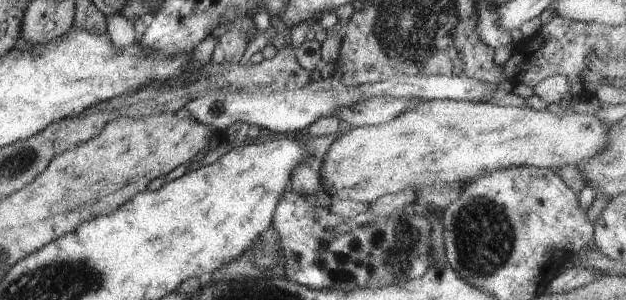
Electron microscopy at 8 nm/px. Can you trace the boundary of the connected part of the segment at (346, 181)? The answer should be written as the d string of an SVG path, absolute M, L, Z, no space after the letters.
M422 100L384 124L351 128L339 134L321 160L321 185L333 203L340 199L353 199L372 204L384 195L407 187L418 190L451 182L466 185L500 169L522 165L552 170L565 165L579 166L607 145L610 125L591 114L570 112L566 115L555 107L538 111L532 107L498 106L486 102Z

